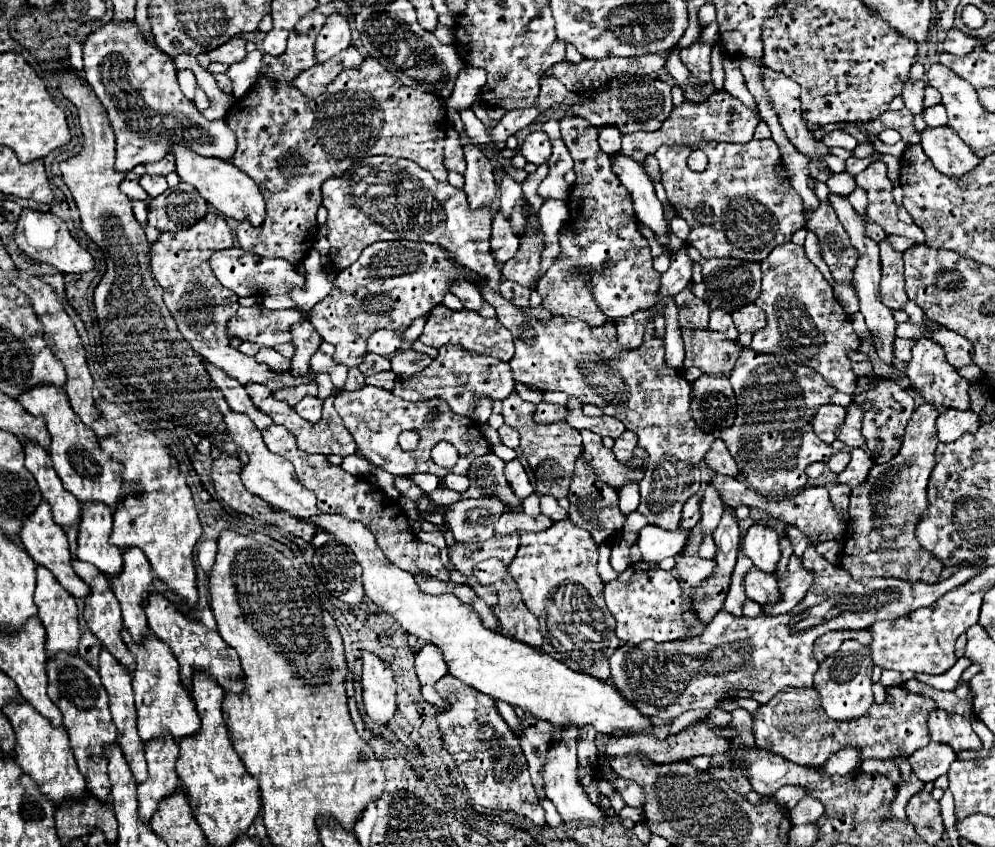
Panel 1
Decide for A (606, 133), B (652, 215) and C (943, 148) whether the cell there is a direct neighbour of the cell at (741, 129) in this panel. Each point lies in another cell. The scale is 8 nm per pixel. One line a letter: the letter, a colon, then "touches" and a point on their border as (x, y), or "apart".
A: touches (621, 142)
B: touches (630, 157)
C: apart

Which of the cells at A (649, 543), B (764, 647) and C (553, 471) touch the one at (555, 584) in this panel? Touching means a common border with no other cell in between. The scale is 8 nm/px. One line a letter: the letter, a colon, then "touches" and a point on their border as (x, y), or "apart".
A: apart
B: touches (610, 658)
C: apart

